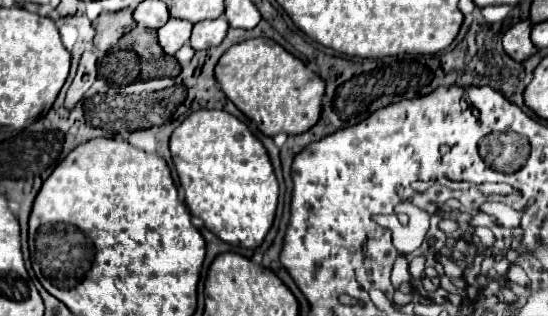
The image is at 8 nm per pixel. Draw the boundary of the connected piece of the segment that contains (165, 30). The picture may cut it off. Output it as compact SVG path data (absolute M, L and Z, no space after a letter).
M169 18L169 22L157 30L157 34L159 34L159 46L163 48L163 52L169 54L169 56L173 56L183 44L189 42L191 28L193 28L193 24L187 22L187 20Z

